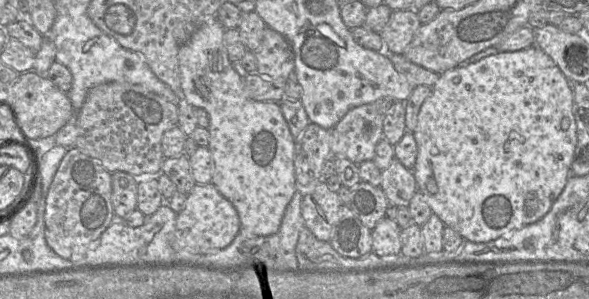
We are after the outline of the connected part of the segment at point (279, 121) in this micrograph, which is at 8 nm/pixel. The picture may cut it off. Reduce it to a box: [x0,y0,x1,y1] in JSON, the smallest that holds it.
[178,17,297,236]

